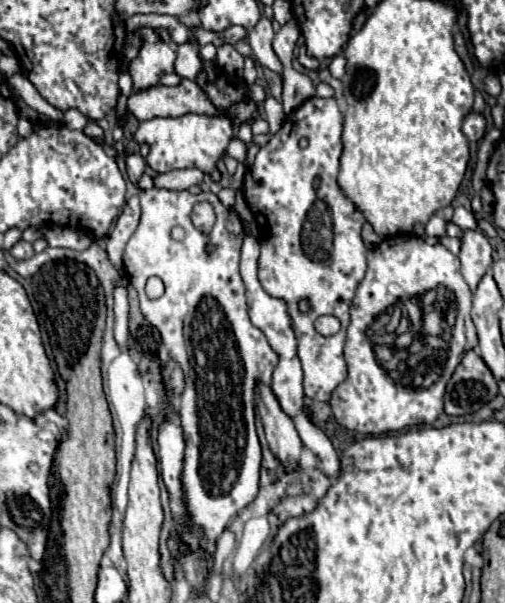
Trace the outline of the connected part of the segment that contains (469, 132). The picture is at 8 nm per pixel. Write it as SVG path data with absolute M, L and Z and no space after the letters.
M469 112L465 116L465 120L463 120L463 134L471 142L477 142L479 138L483 138L483 134L485 134L485 118L483 118L483 114Z

